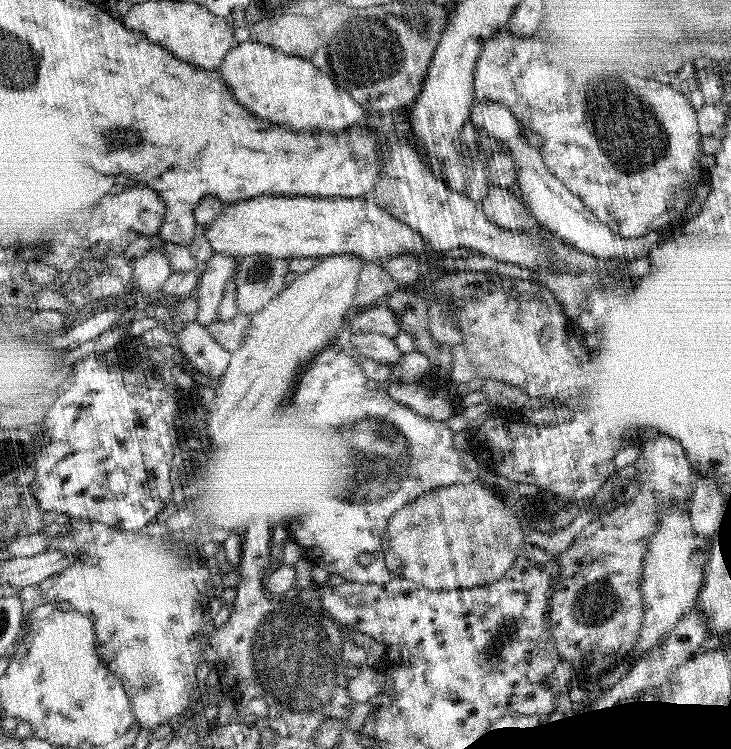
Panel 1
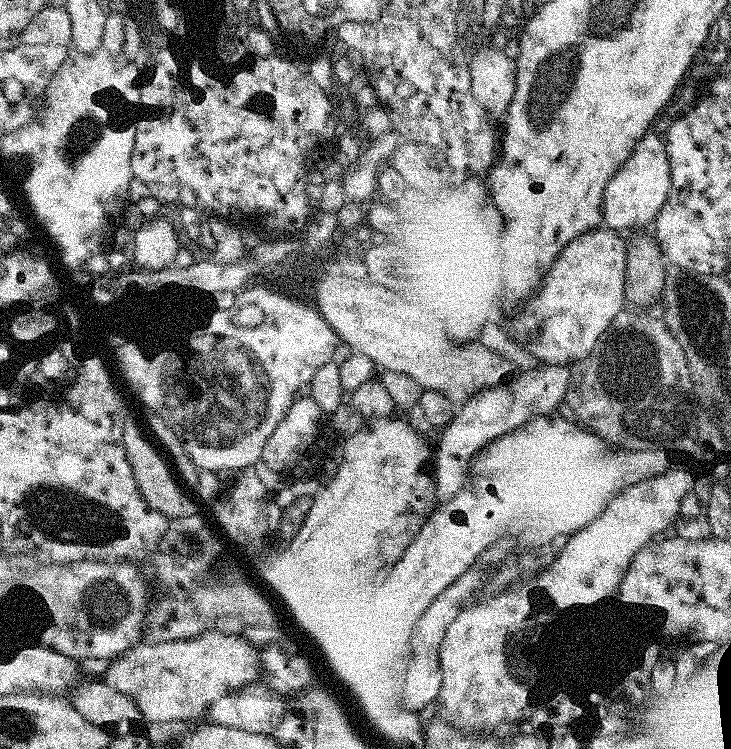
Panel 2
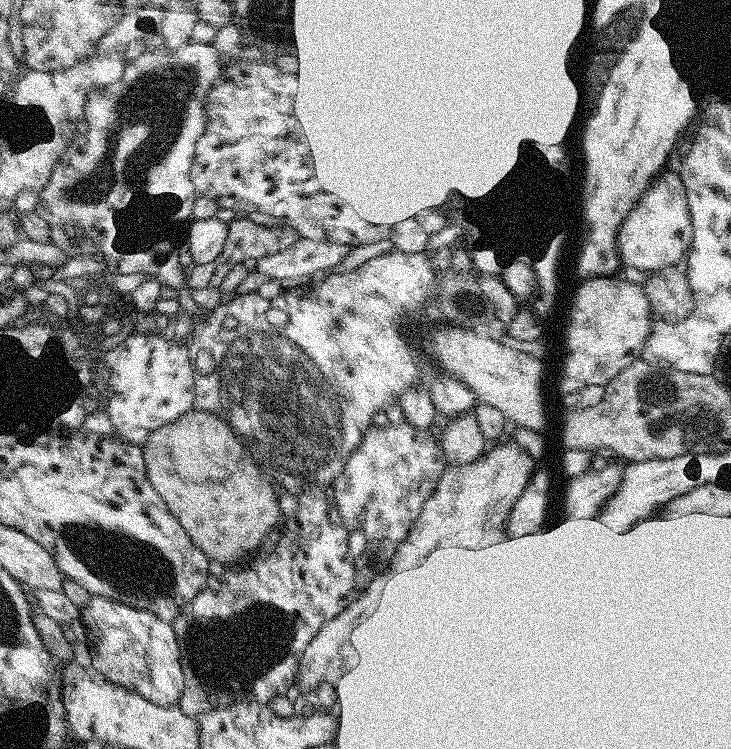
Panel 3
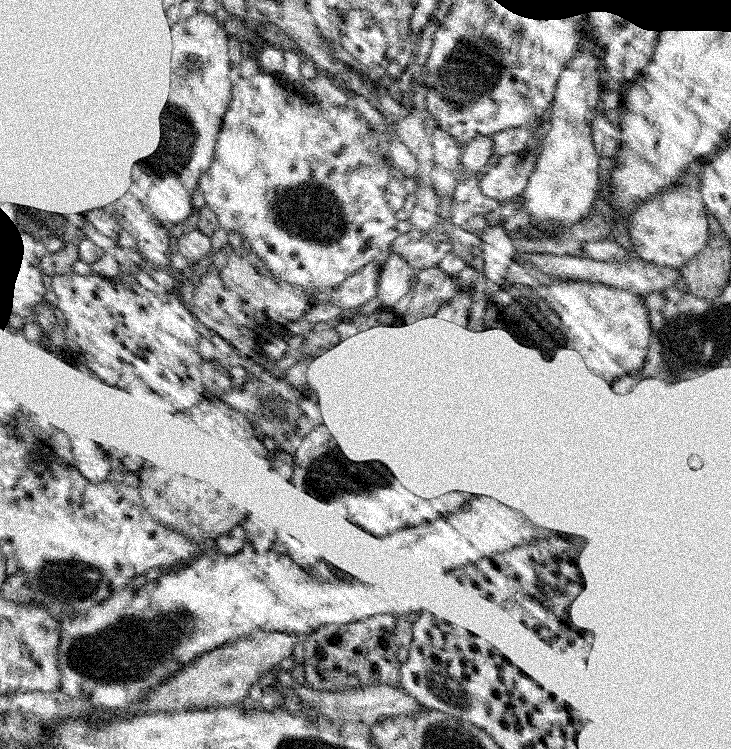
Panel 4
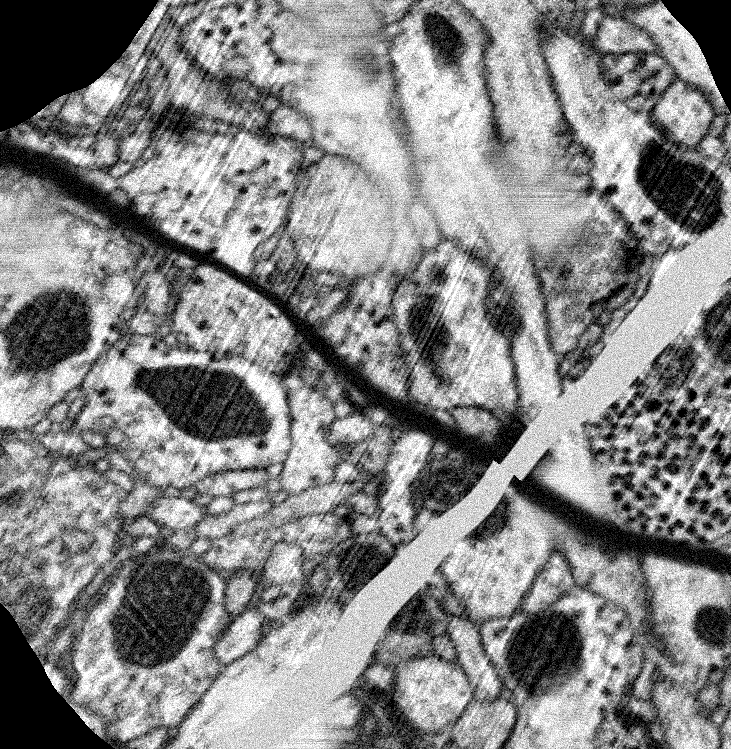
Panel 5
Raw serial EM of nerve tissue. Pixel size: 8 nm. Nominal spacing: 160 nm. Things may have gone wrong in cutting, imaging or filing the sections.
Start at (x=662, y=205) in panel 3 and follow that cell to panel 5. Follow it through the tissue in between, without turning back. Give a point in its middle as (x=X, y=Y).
(x=433, y=696)

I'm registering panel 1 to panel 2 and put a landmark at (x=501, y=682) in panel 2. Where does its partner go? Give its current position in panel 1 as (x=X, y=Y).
(x=667, y=182)

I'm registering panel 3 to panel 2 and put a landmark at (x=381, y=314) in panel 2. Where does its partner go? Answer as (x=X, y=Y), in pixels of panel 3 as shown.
(x=456, y=348)

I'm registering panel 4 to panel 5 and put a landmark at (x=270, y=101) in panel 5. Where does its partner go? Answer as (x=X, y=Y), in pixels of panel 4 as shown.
(x=68, y=475)

